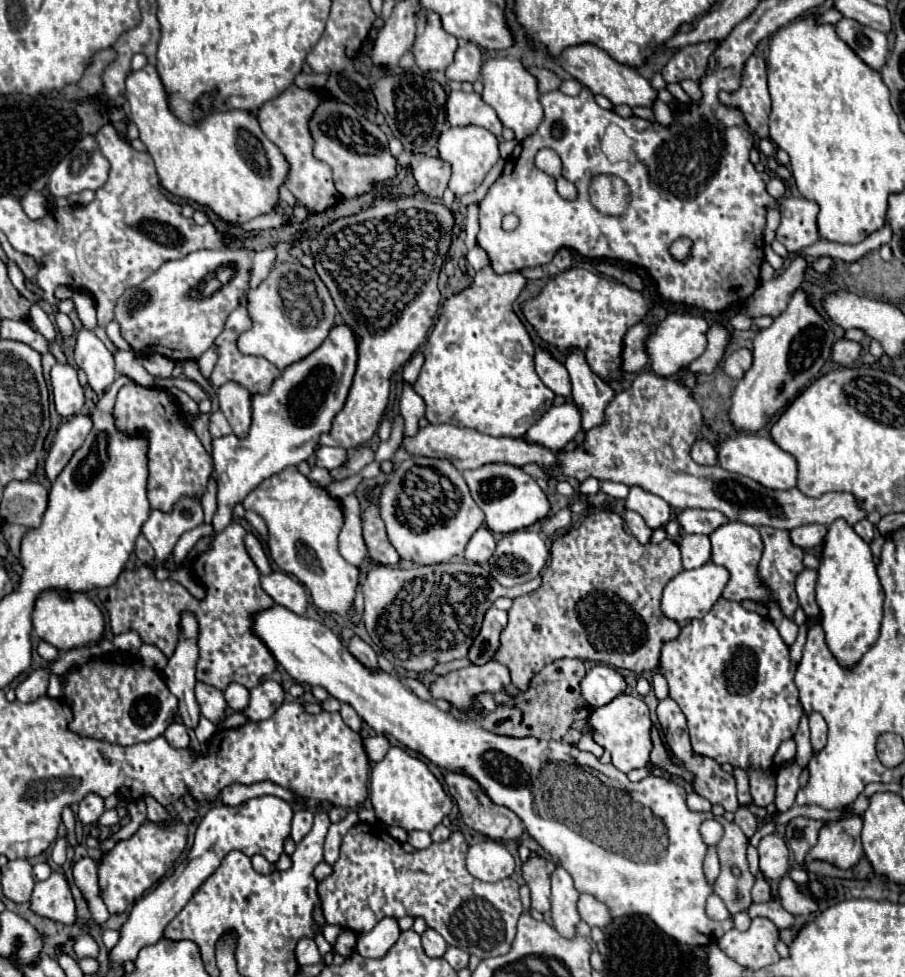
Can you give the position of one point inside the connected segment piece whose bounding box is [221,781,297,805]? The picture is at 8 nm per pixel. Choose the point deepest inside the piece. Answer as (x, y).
(234, 794)

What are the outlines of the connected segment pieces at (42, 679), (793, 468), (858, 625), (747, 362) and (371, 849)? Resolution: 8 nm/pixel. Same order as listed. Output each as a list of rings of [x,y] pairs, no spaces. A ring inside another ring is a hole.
[[[37,669],[15,689],[17,699],[21,703],[35,701],[35,699],[39,699],[47,693],[47,685],[49,685],[49,671],[47,669]]]
[[[739,433],[739,435],[729,437],[723,443],[719,443],[717,451],[719,451],[719,461],[721,461],[723,469],[739,473],[739,475],[747,475],[767,489],[787,491],[787,489],[793,489],[797,485],[797,459],[791,453],[783,451],[769,437]]]
[[[833,521],[823,541],[817,579],[817,603],[825,641],[839,665],[851,669],[875,645],[883,619],[883,589],[869,545],[845,521]]]
[[[737,349],[733,351],[725,363],[723,363],[723,371],[731,377],[731,379],[739,379],[743,377],[743,373],[751,367],[751,351],[747,349]]]
[[[357,823],[353,825],[341,845],[341,857],[333,865],[333,873],[317,885],[317,895],[323,907],[323,915],[327,923],[339,925],[343,929],[351,929],[355,933],[371,931],[383,917],[423,917],[427,927],[441,933],[447,945],[455,945],[479,959],[497,957],[511,949],[511,941],[515,937],[515,925],[519,915],[523,913],[523,905],[519,899],[519,885],[507,877],[497,883],[483,883],[475,879],[467,867],[467,841],[461,831],[453,831],[447,841],[433,843],[431,847],[415,853],[403,851],[401,843],[395,841],[383,825],[377,823]]]

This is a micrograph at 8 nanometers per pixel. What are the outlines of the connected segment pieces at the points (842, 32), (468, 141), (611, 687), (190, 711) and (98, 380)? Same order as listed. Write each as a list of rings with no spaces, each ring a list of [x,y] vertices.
[[[841,19],[837,23],[837,33],[839,37],[843,37],[843,41],[847,41],[847,45],[851,45],[851,49],[855,49],[855,53],[867,65],[871,65],[877,71],[885,65],[885,59],[889,53],[885,33],[865,27],[855,19]]]
[[[463,125],[463,127],[449,127],[447,131],[441,133],[439,143],[439,159],[451,165],[451,179],[449,179],[449,189],[461,197],[465,193],[475,191],[485,175],[491,171],[491,167],[499,161],[499,149],[497,149],[497,137],[493,133],[487,133],[487,129],[479,125]]]
[[[607,665],[593,667],[581,685],[583,699],[591,707],[603,707],[603,705],[611,703],[625,689],[627,689],[627,683],[625,683],[623,675],[617,669],[607,667]]]
[[[189,611],[181,613],[179,643],[163,669],[169,691],[179,699],[179,715],[183,719],[183,725],[191,731],[197,727],[199,717],[201,717],[199,705],[193,693],[195,665],[199,659],[197,635],[199,635],[199,625],[197,625],[195,615]]]
[[[81,327],[75,335],[75,363],[85,371],[89,387],[97,395],[101,395],[117,375],[113,353],[91,329],[85,327]]]

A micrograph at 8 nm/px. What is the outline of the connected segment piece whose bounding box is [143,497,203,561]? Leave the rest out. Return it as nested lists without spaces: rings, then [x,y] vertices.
[[[183,497],[179,505],[175,505],[173,513],[151,511],[149,519],[143,523],[143,535],[155,549],[157,561],[167,561],[173,553],[177,539],[189,531],[203,525],[203,509],[197,499]]]

